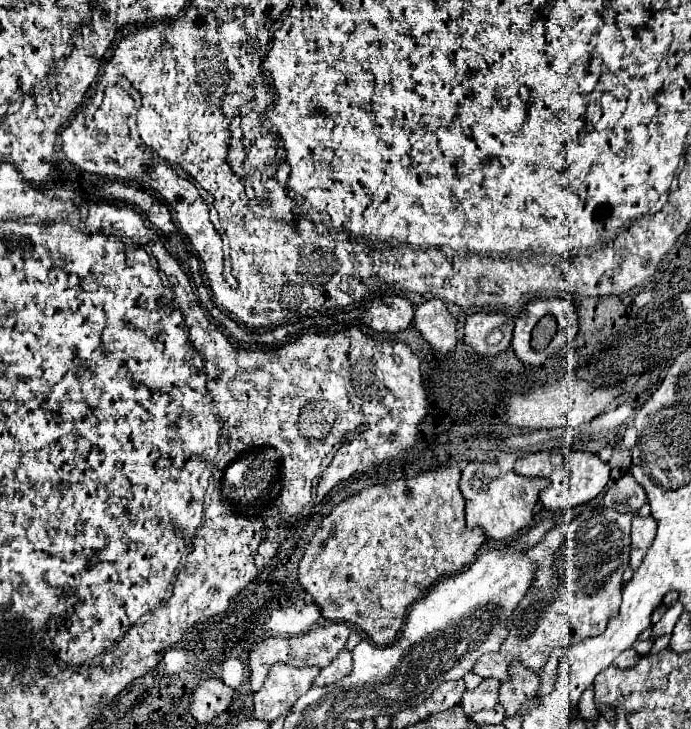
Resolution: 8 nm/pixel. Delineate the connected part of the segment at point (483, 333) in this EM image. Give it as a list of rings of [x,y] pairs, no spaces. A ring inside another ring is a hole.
[[[477,312],[465,318],[465,344],[481,356],[495,356],[509,348],[513,338],[513,318],[503,312]],[[493,330],[501,330],[497,344],[489,342]]]

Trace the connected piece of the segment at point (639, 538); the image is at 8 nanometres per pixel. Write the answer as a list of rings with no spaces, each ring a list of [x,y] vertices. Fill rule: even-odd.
[[[635,514],[631,520],[631,570],[637,570],[637,566],[641,566],[641,558],[645,558],[653,538],[655,538],[655,530],[657,530],[657,522],[647,516],[639,516]]]

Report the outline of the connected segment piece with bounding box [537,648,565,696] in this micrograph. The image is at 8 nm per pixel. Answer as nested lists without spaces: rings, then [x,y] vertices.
[[[557,648],[551,652],[547,664],[541,668],[539,672],[539,678],[541,678],[541,688],[537,692],[537,696],[543,696],[543,694],[549,694],[553,688],[555,688],[555,680],[557,680],[557,674],[559,674],[559,662],[561,658],[565,656],[565,650]]]

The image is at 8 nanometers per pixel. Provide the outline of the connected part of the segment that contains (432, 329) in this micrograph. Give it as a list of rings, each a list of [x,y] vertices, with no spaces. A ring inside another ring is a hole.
[[[437,298],[417,308],[415,328],[437,352],[449,352],[457,344],[457,318]]]

